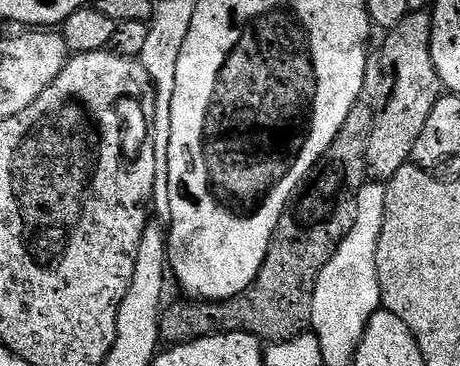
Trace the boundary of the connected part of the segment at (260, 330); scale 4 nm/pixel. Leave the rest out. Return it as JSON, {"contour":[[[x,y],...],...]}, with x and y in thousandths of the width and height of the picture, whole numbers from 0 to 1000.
{"contour":[[[804,164],[774,284],[754,306],[737,372],[720,383],[720,404],[702,415],[676,470],[646,505],[637,544],[607,590],[598,645],[580,678],[563,754],[520,809],[483,825],[435,820],[370,822],[350,852],[350,934],[391,940],[452,923],[457,913],[504,907],[543,913],[570,937],[622,934],[665,910],[676,891],[676,842],[693,743],[728,699],[741,658],[772,612],[780,519],[798,497],[793,451],[807,391],[815,292],[833,257],[826,167]]]}

